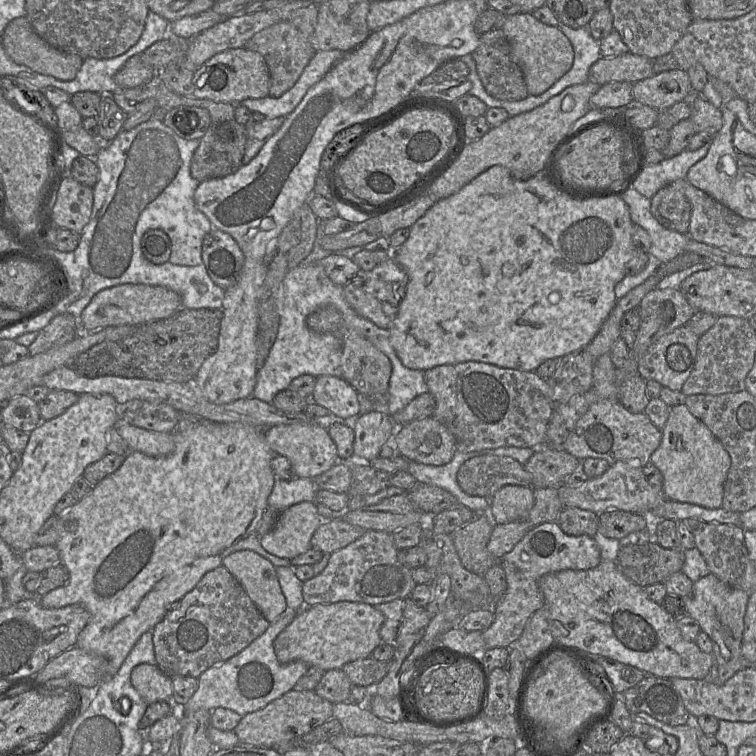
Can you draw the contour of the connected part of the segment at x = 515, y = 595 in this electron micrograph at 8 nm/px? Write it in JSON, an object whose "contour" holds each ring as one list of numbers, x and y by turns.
{"contour":[[557,521,532,527,514,548,498,561,505,571,507,588,504,595,493,605,492,624,482,632,486,649,515,645,529,618,544,605,544,596,539,585,544,575,567,569,593,569,601,560,600,548,594,537,568,535]]}

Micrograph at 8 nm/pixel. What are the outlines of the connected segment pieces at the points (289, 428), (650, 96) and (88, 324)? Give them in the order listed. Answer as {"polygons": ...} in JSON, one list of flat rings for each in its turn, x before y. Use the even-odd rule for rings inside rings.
{"polygons":[[[316,423,286,424,268,427,264,437,275,455,288,458,298,478,314,479,333,467,338,461,337,446,324,425]],[[668,70,634,83,633,101,666,111,673,104,683,101,692,89,687,71]],[[125,283,105,288,96,293,79,317,81,331,96,331,108,326,140,325,174,315,182,308,178,293,148,284]]]}

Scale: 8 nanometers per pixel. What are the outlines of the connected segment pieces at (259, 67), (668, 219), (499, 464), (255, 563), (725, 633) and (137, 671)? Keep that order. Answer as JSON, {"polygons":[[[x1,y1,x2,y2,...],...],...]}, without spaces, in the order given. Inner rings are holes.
{"polygons":[[[245,47,220,52,196,71,193,77,193,96,215,102,238,104,247,98,263,98,269,95,270,73,264,57]],[[671,184,661,187,651,198,651,213,666,229,687,234,692,213,688,198]],[[479,455,464,462,457,473,457,480,464,492,491,499,506,485,531,486,532,476,524,465,508,456]],[[252,550,233,551,222,565,243,587,257,609,270,623,287,609,276,567]],[[710,573,694,582,691,591,683,597,683,600,687,615,699,623,701,631,705,632,712,641,712,654,718,666,718,676,711,682,723,685,742,668,753,666,744,659,741,652,744,617,749,600,747,592,725,584]],[[147,663,137,665,131,672,131,683,141,697,152,704,158,701,173,700,172,677,165,674,157,665]]]}

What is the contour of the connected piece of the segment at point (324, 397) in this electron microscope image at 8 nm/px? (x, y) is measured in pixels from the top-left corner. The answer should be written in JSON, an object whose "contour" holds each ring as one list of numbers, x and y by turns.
{"contour":[[319,376,311,394,311,401,328,409,333,419,352,422,359,417,358,394,358,391,341,377]]}

